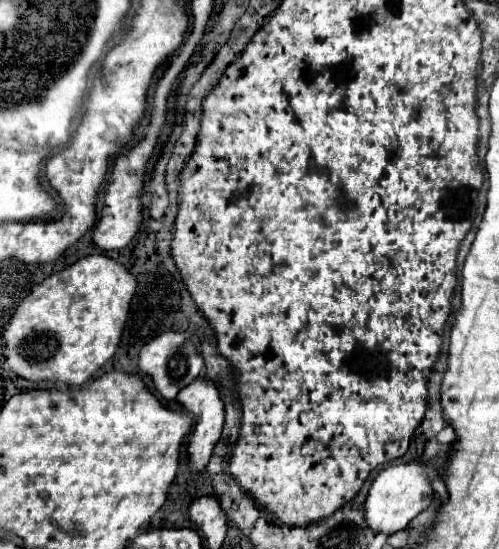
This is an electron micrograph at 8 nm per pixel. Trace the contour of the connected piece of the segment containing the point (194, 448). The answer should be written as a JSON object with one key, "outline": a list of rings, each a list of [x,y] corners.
{"outline":[[[201,377],[197,381],[193,381],[191,385],[187,385],[185,389],[181,389],[181,393],[175,397],[175,401],[183,409],[187,409],[195,419],[193,429],[189,433],[187,455],[189,455],[189,471],[191,473],[201,473],[205,469],[205,465],[209,463],[209,457],[211,457],[211,451],[213,451],[215,443],[221,437],[221,429],[223,429],[223,421],[225,421],[225,405],[219,399],[219,391],[217,391],[215,383],[209,381],[209,379],[201,379]]]}

